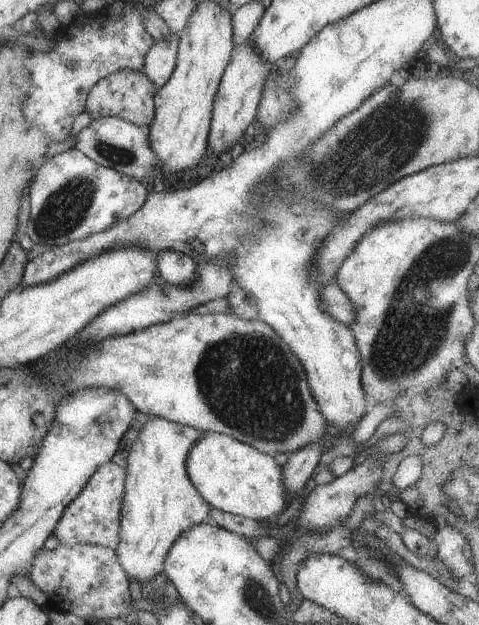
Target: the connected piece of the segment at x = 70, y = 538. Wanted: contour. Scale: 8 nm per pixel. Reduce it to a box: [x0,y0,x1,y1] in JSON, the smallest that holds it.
[54,461,126,550]

